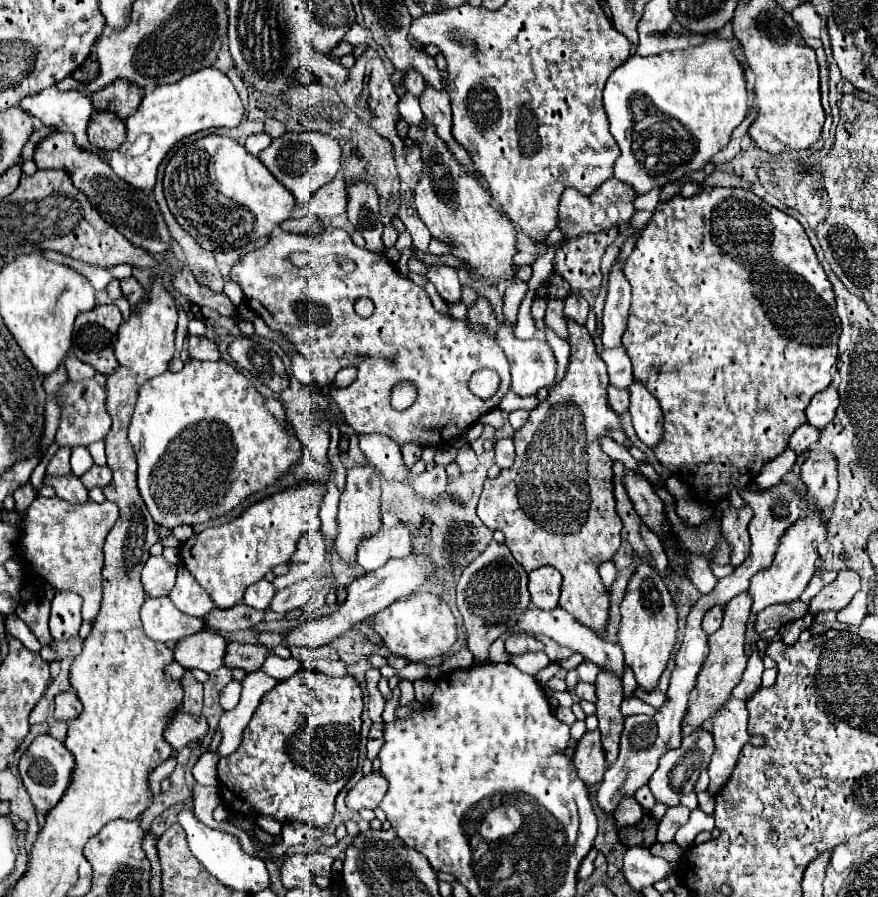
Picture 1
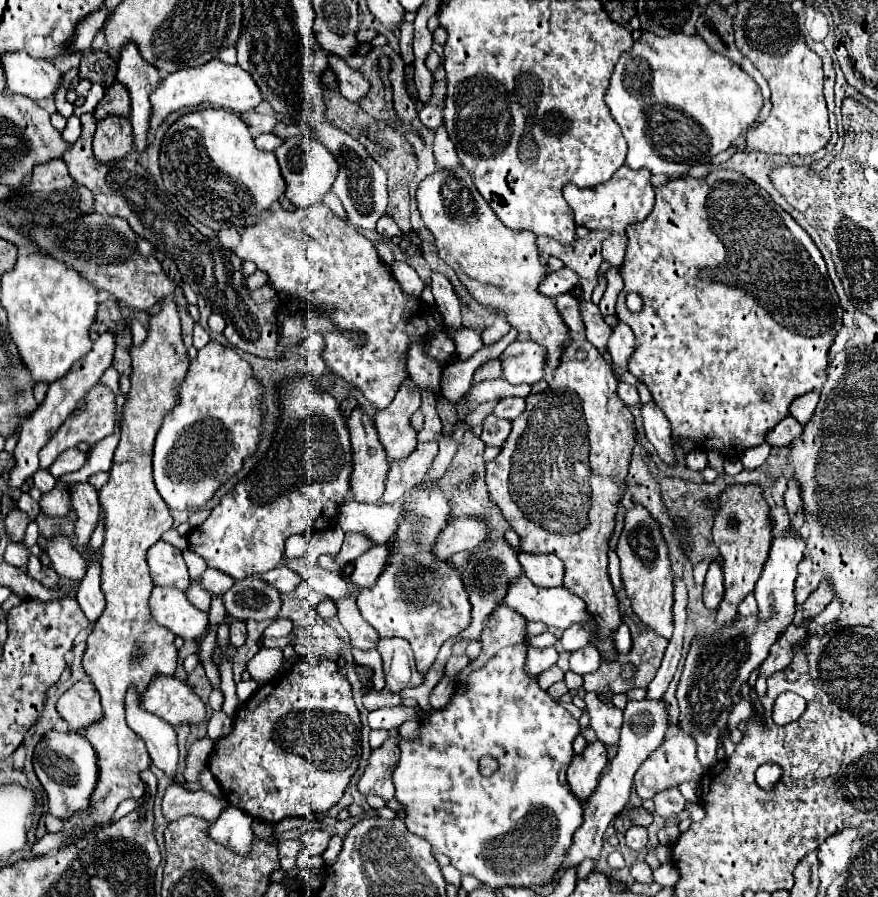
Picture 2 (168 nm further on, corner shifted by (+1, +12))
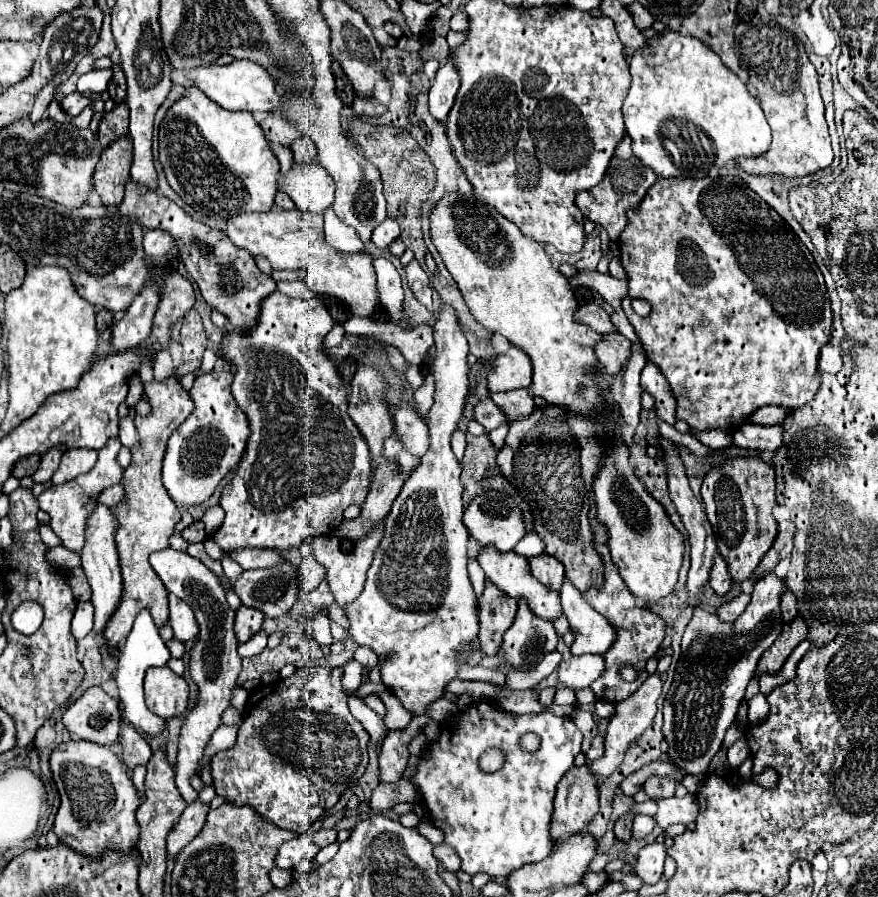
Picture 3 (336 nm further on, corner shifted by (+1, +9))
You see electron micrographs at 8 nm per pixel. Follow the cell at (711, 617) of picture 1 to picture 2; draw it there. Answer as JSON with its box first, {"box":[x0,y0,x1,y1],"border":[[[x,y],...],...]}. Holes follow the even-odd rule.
{"box":[703,562,723,610],"border":[[[711,562],[705,578],[705,590],[703,590],[705,606],[715,610],[723,600],[723,570],[719,562]]]}

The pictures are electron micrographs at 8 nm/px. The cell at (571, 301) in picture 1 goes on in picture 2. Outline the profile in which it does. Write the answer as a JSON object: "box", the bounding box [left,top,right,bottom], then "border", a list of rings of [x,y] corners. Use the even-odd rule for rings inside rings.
{"box":[581,300,613,354],"border":[[[583,300],[583,302],[581,302],[581,314],[583,314],[583,320],[585,320],[587,340],[589,340],[601,354],[605,354],[605,352],[607,352],[607,340],[611,338],[613,328],[603,320],[603,316],[601,316],[601,312],[599,312],[599,306],[595,306],[591,300]]]}

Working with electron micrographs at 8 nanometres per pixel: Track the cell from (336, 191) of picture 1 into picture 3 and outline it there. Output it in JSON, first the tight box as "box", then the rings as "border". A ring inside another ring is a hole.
{"box":[325,207,363,253],"border":[[[331,207],[325,211],[325,241],[343,253],[355,253],[363,249],[363,241],[355,233],[353,227],[345,225]]]}

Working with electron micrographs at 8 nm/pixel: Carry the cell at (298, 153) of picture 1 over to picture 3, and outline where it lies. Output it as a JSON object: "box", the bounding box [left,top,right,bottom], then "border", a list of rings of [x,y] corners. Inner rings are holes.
{"box":[279,161,335,213],"border":[[[293,161],[291,169],[285,175],[281,175],[279,189],[291,197],[297,209],[323,213],[333,203],[335,181],[317,161]]]}

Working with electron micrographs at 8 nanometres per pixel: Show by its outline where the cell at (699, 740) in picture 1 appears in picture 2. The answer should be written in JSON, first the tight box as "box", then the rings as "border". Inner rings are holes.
{"box":[633,732,703,800],"border":[[[677,732],[675,736],[669,736],[645,762],[643,766],[637,770],[635,778],[633,778],[633,786],[637,790],[637,794],[647,800],[653,798],[655,792],[661,792],[663,788],[673,788],[679,786],[681,782],[693,780],[699,782],[703,776],[703,766],[699,764],[697,756],[695,756],[695,742],[689,736],[683,736],[683,732]]]}

